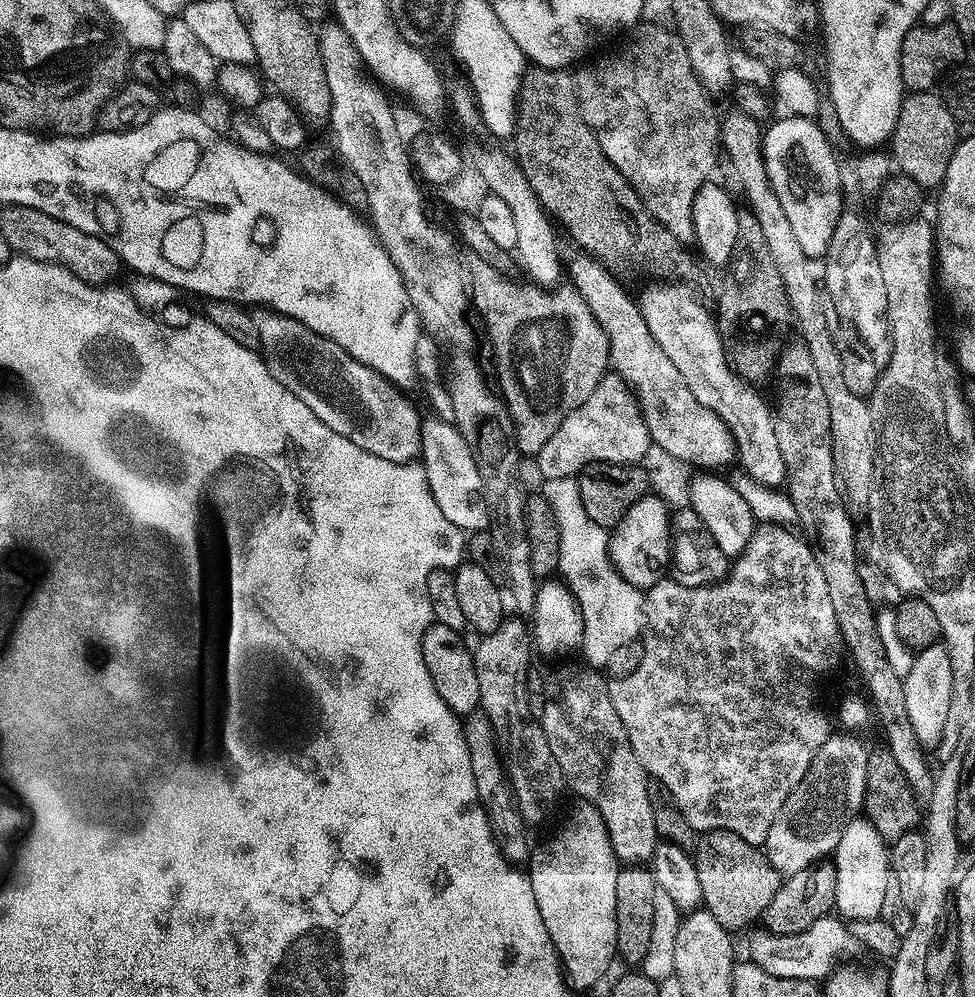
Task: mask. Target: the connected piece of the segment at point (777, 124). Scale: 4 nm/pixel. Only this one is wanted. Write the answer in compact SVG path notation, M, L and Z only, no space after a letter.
M806 117L773 119L767 125L769 128L763 129L760 153L764 157L766 178L798 238L798 246L808 256L822 258L828 253L842 195L838 158L828 146L827 134L816 123L815 119Z

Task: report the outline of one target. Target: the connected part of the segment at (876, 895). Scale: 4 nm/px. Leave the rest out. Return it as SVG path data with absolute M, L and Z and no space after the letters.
M853 818L842 830L842 838L834 853L836 865L835 911L845 921L880 919L882 901L890 879L889 851L885 837L881 836L867 818Z

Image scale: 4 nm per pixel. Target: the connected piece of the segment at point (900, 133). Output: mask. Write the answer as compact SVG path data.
M935 91L905 95L890 141L890 156L895 167L903 175L918 182L920 188L939 189L946 178L946 166L950 166L950 158L958 143L956 128L957 120L950 110L946 110L943 99Z

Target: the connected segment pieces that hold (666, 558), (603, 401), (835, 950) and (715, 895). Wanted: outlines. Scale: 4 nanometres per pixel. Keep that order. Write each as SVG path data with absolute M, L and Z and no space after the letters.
M649 494L634 502L634 506L626 510L622 522L611 529L608 553L612 555L612 565L618 574L622 574L622 578L626 578L626 582L638 589L647 590L669 571L673 539L672 516L667 501L658 495Z
M606 374L598 382L594 394L590 394L590 398L582 402L582 406L566 414L562 426L558 426L558 431L550 438L550 442L546 442L546 446L542 446L542 450L536 453L534 463L544 480L567 476L576 478L585 468L594 464L636 464L643 459L649 445L648 431L640 416L639 405L630 393L629 385L615 374Z
M829 914L818 918L814 926L802 930L802 934L776 936L767 930L752 940L751 963L758 965L766 974L774 974L778 978L794 978L795 980L823 981L837 971L840 959L854 947L851 932L847 923L835 915Z
M730 830L699 833L694 849L698 882L702 882L702 904L729 934L748 928L764 915L766 906L774 902L782 883L782 873L768 861L757 845L738 838Z

